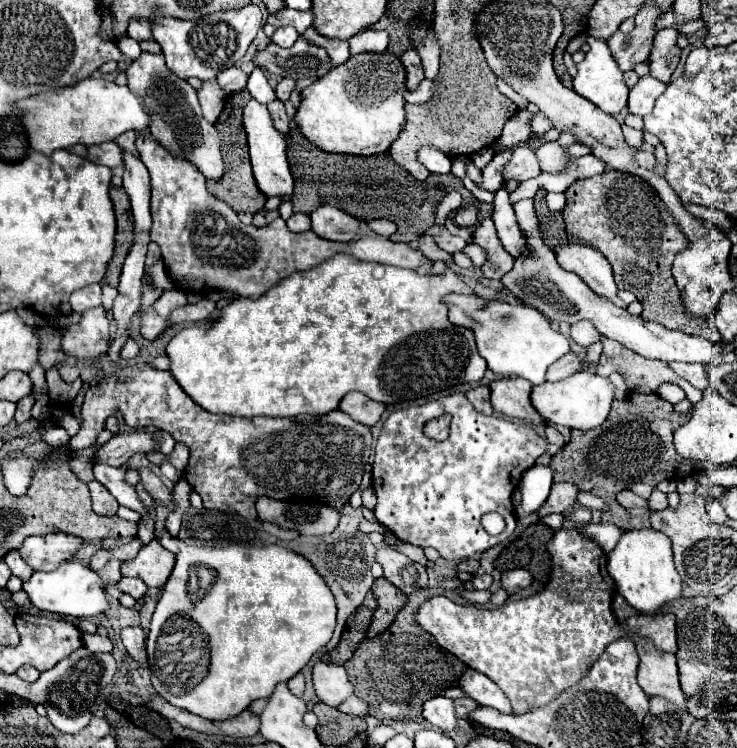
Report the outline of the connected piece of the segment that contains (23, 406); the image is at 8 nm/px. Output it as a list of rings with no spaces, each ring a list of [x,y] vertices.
[[[28,394],[26,398],[22,398],[18,402],[18,410],[16,410],[16,418],[14,418],[18,424],[22,424],[22,422],[32,418],[32,404],[34,404],[34,396],[32,394]]]

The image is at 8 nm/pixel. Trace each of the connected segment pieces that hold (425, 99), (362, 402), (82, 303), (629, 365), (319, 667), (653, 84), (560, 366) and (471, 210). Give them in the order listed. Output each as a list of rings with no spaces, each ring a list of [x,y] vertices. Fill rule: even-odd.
[[[424,80],[414,92],[406,92],[406,102],[408,100],[418,100],[420,104],[428,104],[432,100],[432,82]]]
[[[348,392],[342,398],[342,402],[340,402],[340,410],[346,412],[348,416],[352,416],[352,420],[356,420],[356,422],[372,428],[380,420],[380,416],[386,410],[386,406],[380,404],[380,402],[370,400],[366,394]]]
[[[90,284],[86,288],[80,288],[76,290],[72,296],[70,296],[70,304],[76,312],[84,312],[88,308],[96,308],[100,306],[100,284]]]
[[[602,336],[602,344],[604,344],[604,352],[600,356],[600,362],[598,362],[598,368],[596,372],[598,374],[612,374],[612,372],[618,372],[622,374],[624,382],[628,384],[628,390],[630,392],[640,392],[640,394],[654,394],[658,392],[660,384],[671,383],[675,380],[675,384],[678,385],[686,394],[686,398],[690,400],[692,404],[696,404],[698,400],[701,400],[703,392],[694,388],[687,380],[680,378],[671,368],[668,368],[666,364],[660,364],[658,360],[648,360],[628,348],[624,348],[622,344],[616,344],[614,340]]]
[[[316,662],[312,672],[312,682],[318,698],[328,706],[338,708],[346,698],[354,696],[354,686],[348,680],[348,674],[342,666]]]
[[[646,74],[644,78],[638,80],[638,84],[630,90],[630,98],[628,98],[628,110],[632,114],[638,116],[646,116],[648,112],[652,112],[656,98],[664,92],[666,84],[662,84],[660,80],[656,80],[654,76]]]
[[[568,352],[566,356],[562,356],[562,358],[548,370],[548,380],[550,380],[550,382],[564,380],[564,378],[580,372],[582,366],[584,366],[584,364],[582,364],[580,356],[574,354],[574,352]]]
[[[468,206],[466,210],[460,210],[460,212],[456,214],[454,222],[456,222],[458,226],[474,226],[476,220],[478,220],[476,214],[478,214],[478,210],[476,210],[474,206]]]

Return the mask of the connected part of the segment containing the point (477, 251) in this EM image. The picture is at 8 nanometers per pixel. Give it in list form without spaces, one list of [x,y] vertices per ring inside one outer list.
[[[470,242],[470,244],[464,248],[464,252],[472,258],[472,262],[474,262],[474,266],[476,266],[476,268],[484,266],[484,262],[486,262],[486,258],[488,258],[486,250],[484,250],[484,248],[480,248],[480,246],[478,246],[478,244],[474,244],[474,242]]]

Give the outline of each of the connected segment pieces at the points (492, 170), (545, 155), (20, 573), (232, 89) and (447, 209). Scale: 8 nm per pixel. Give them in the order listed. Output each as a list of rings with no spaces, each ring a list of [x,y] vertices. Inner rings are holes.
[[[504,150],[504,152],[498,152],[492,162],[484,168],[482,172],[482,182],[480,182],[480,188],[488,190],[488,192],[496,192],[498,188],[502,188],[504,184],[504,178],[502,178],[502,172],[504,172],[504,166],[506,162],[512,158],[512,152],[514,150]]]
[[[544,142],[534,152],[536,152],[544,172],[550,172],[550,174],[564,172],[564,168],[570,160],[570,156],[564,152],[564,148],[558,142]]]
[[[14,550],[14,552],[8,552],[8,556],[4,556],[4,562],[8,564],[8,568],[12,570],[12,574],[14,576],[18,576],[20,580],[28,580],[32,574],[34,574],[34,570],[20,558],[20,554]]]
[[[235,66],[227,68],[217,76],[218,84],[227,95],[232,95],[244,90],[247,85],[247,80],[248,75]]]
[[[448,192],[448,194],[444,196],[444,200],[440,202],[438,210],[436,210],[436,224],[444,224],[446,216],[448,216],[452,210],[460,208],[460,206],[462,206],[462,196],[460,196],[460,192]]]

